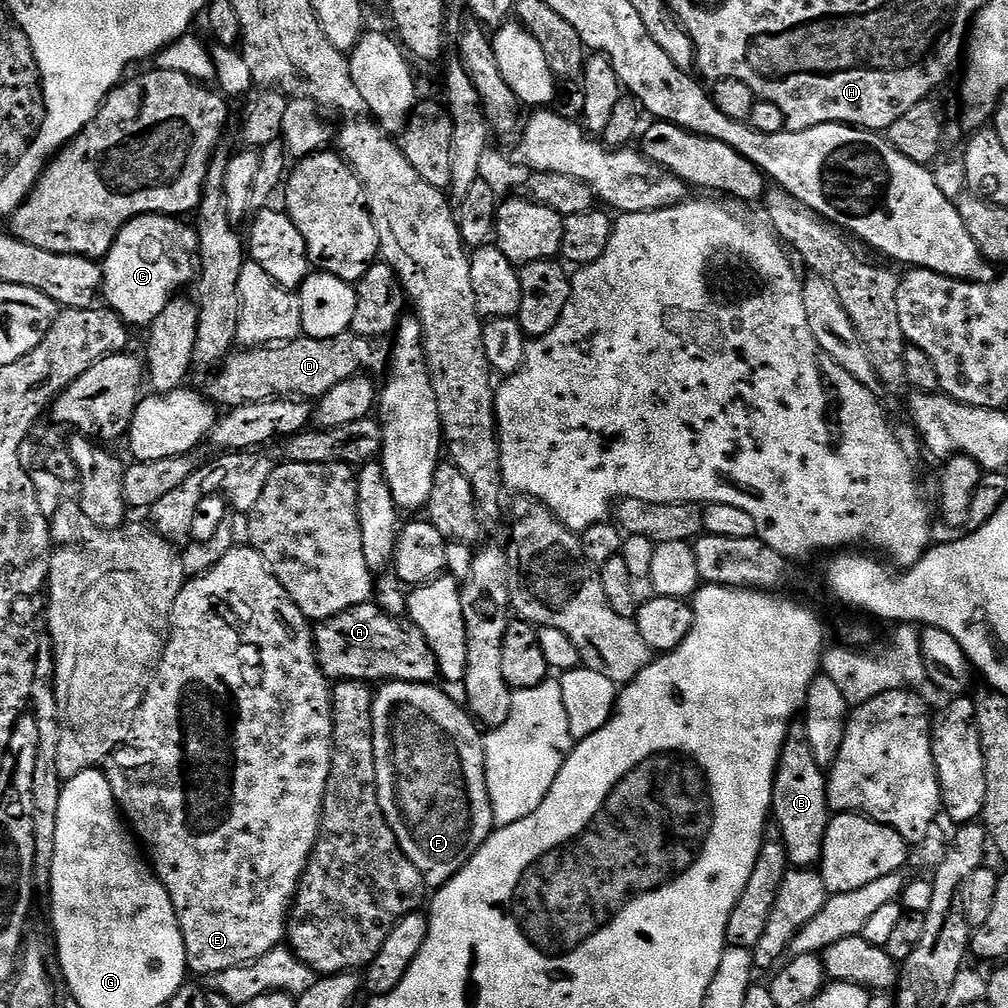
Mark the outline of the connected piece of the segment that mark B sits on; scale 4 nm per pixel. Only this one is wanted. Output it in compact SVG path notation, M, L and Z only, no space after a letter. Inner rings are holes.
M803 723L789 727L788 737L780 752L776 777L772 787L771 819L782 830L782 840L788 851L788 863L793 868L810 868L819 865L824 835L828 829L828 782L826 772L814 760Z

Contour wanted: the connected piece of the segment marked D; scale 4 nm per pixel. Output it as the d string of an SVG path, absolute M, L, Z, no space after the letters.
M351 330L334 338L301 335L299 340L289 340L286 344L233 351L211 373L212 381L208 384L206 396L213 404L225 409L273 398L319 398L334 390L338 382L346 382L346 378L361 373L383 373L389 364L389 345L380 338L357 336Z

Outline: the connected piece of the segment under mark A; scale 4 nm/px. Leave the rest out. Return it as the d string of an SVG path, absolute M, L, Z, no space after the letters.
M375 602L359 604L350 610L342 610L342 614L334 614L325 620L315 621L312 641L316 647L316 660L320 663L325 676L332 682L401 680L403 684L432 684L440 676L440 667L434 658L434 650L430 650L430 642L426 642L422 630L418 630L418 626L414 626L407 619L382 611Z

